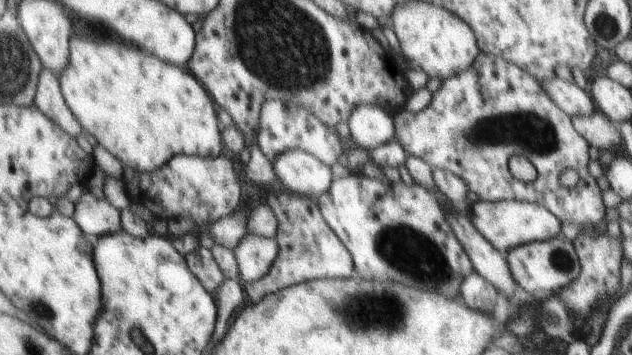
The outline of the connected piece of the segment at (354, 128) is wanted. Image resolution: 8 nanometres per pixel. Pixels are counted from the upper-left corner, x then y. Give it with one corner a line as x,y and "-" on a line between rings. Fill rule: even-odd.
359,105
354,108
347,123
351,140
363,150
377,149
378,146
393,140
391,116
385,114
385,108

